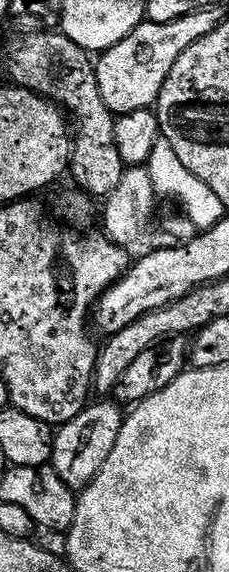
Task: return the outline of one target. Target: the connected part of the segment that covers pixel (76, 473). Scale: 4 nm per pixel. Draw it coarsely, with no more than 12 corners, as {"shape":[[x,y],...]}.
{"shape":[[85,406],[59,423],[50,464],[83,488],[118,440],[121,407]]}

